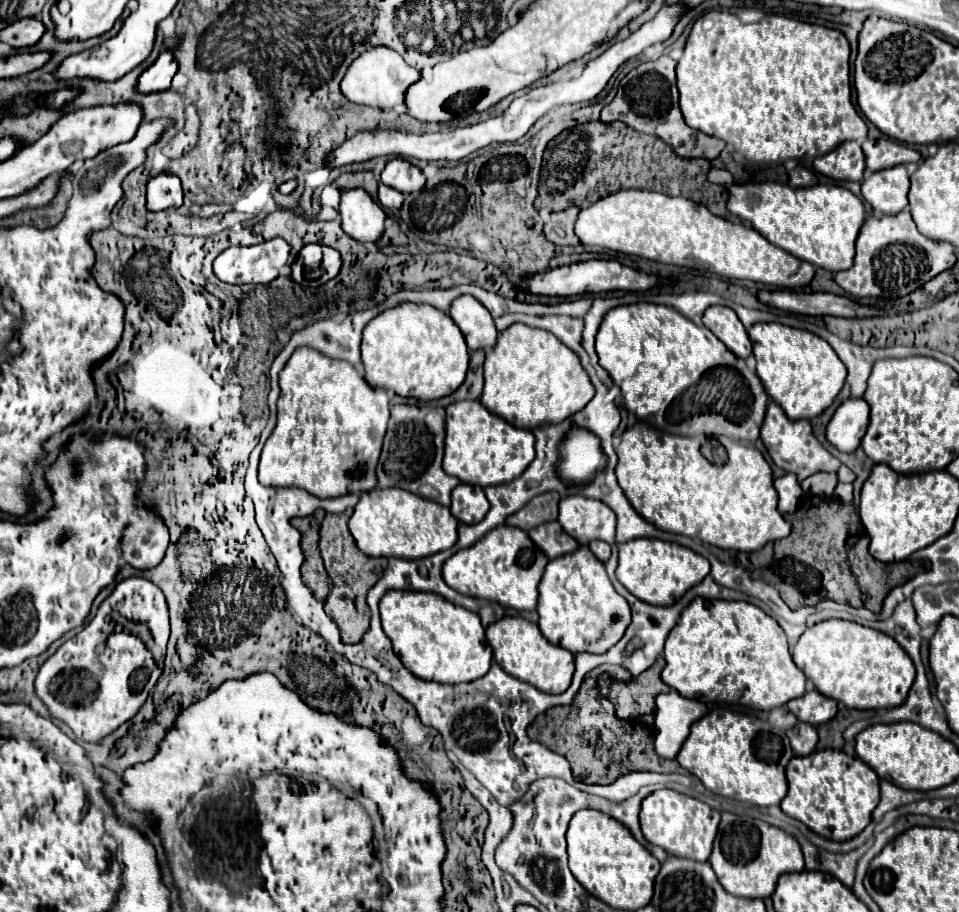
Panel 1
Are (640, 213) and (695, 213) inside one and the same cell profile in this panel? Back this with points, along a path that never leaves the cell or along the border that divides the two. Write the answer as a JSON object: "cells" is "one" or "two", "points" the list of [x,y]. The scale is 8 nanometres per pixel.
{"cells":"one","points":[[667,216]]}

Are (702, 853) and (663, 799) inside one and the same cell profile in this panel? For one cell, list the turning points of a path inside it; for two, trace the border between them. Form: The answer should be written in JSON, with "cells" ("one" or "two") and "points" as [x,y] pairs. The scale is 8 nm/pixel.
{"cells":"one","points":[[687,822]]}

